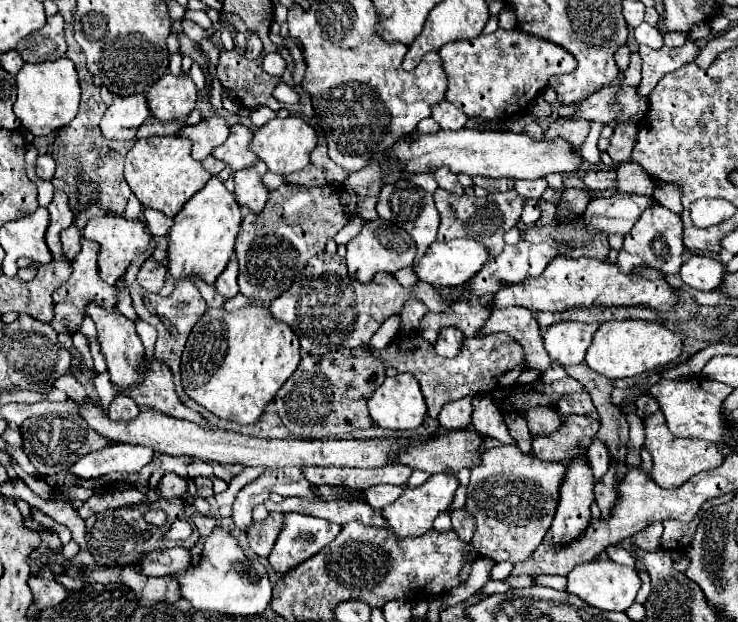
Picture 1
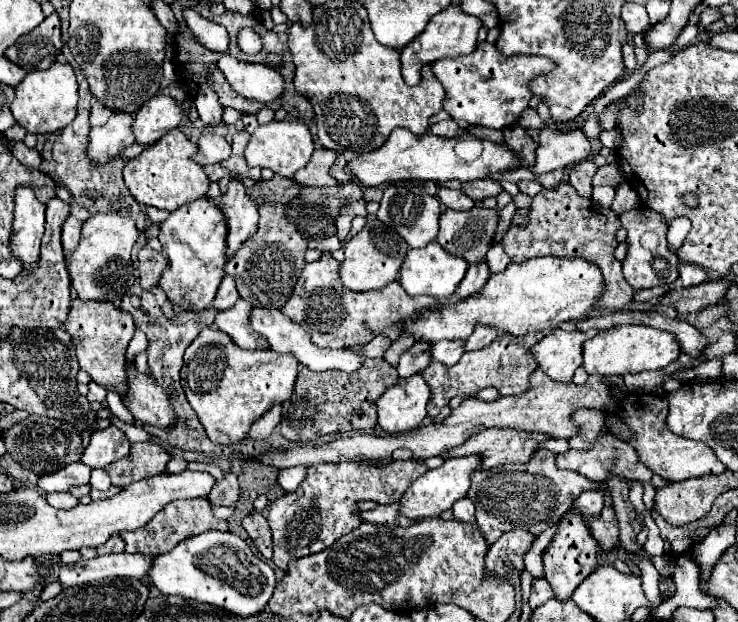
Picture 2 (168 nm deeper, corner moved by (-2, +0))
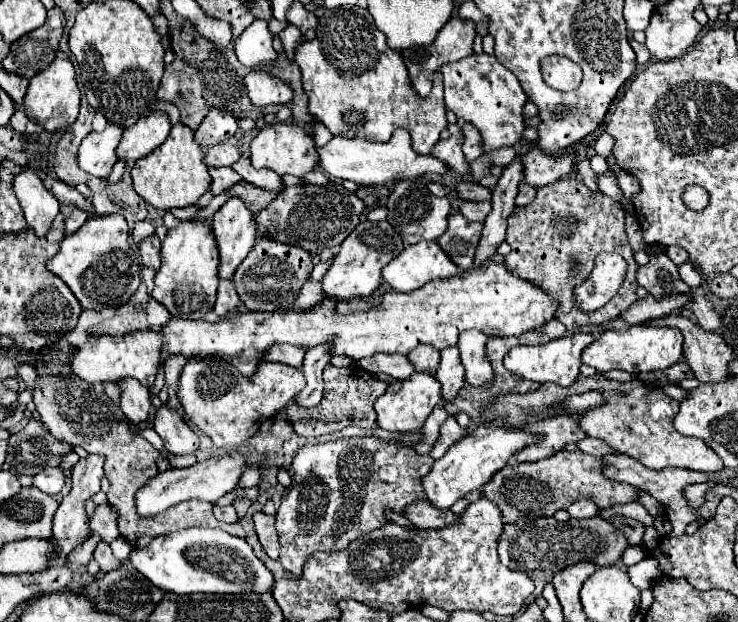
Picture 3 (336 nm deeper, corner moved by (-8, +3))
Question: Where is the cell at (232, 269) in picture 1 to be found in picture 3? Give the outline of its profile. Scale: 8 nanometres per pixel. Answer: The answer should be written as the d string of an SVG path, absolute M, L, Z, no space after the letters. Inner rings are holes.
M222 279L220 285L218 285L218 299L216 299L216 305L214 305L214 311L216 315L228 315L232 311L236 311L240 307L240 297L236 293L236 287L234 287L234 281L232 279Z

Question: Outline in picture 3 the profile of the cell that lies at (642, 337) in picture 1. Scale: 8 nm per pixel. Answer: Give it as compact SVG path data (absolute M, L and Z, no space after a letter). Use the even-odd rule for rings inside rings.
M632 325L628 331L604 331L600 339L590 343L582 351L582 363L594 367L600 373L606 373L610 369L622 369L632 375L644 373L644 371L664 371L670 365L678 363L682 357L682 333L674 327L646 327L646 325Z

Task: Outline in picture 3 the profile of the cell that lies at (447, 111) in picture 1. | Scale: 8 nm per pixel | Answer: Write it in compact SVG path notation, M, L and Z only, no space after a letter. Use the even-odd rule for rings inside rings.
M448 125L448 139L440 139L434 147L432 147L432 155L446 161L446 165L450 165L450 169L458 175L468 175L468 161L462 153L462 143L464 143L464 133L460 125Z

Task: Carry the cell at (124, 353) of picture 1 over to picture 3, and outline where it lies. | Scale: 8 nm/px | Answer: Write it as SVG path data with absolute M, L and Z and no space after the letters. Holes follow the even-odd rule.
M162 405L154 419L152 419L154 431L164 439L164 447L172 455L186 455L194 453L198 449L198 437L194 431L186 425L184 417L176 413L174 409Z

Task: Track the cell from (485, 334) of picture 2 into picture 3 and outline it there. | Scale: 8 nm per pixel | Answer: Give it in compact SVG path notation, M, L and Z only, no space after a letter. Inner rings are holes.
M464 331L458 341L460 359L466 369L466 381L474 387L488 383L494 377L490 363L484 357L486 341L488 341L488 337L482 335L482 331Z

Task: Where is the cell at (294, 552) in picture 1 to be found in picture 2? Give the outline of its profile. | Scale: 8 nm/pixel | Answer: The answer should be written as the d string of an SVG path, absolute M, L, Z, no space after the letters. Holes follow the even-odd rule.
M394 460L388 464L340 462L308 466L306 478L298 490L284 494L270 504L268 524L274 540L274 564L286 572L290 560L332 546L340 536L362 524L358 508L360 500L374 500L378 504L396 502L406 492L406 488L426 470L428 468L416 460Z

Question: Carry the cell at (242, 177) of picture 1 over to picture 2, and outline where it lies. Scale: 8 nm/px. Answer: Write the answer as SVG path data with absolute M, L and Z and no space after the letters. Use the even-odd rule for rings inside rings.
M230 180L226 194L222 194L218 200L218 206L224 212L228 224L226 254L230 258L246 240L256 234L258 206L246 196L246 186L238 180Z

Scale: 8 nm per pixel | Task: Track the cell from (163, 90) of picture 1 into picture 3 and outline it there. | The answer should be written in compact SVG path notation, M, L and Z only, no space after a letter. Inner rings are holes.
M162 111L138 119L130 129L124 129L124 137L118 145L118 157L126 159L126 165L134 165L134 161L152 153L166 141L170 127L170 119Z

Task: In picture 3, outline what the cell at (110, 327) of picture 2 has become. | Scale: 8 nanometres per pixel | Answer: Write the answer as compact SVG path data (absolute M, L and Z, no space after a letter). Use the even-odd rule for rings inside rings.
M122 379L122 383L118 383L118 387L120 387L120 407L122 407L124 415L132 423L146 421L150 415L148 387L140 385L140 381L134 381L134 379Z

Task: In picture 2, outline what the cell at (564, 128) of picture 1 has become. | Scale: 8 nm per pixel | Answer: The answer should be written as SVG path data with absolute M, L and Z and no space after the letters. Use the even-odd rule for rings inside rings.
M546 128L538 136L536 162L532 166L532 172L544 174L558 168L566 168L586 160L588 154L590 154L590 142L582 130L564 134L564 132Z

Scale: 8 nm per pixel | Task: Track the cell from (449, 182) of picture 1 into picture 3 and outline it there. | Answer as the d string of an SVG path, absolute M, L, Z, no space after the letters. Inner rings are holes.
M458 199L458 211L468 219L468 221L484 221L486 215L490 213L490 201L462 201Z

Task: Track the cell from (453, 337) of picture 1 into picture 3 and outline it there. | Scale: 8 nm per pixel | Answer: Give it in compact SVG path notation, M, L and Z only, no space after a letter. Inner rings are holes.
M456 345L442 349L440 355L442 355L442 361L438 365L436 379L442 385L442 399L448 401L456 395L458 387L462 387L464 383L464 367L460 363L460 353Z

